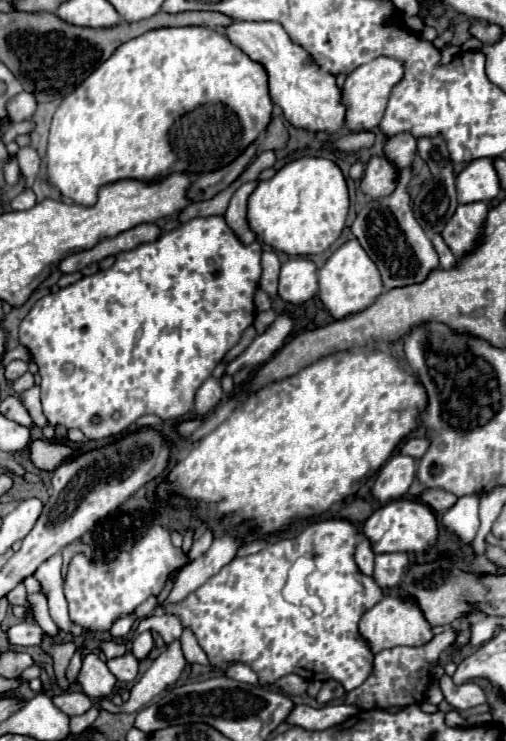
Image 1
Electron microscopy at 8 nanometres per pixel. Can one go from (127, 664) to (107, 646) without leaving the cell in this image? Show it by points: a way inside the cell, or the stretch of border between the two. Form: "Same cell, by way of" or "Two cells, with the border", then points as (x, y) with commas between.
Two cells, with the border (105, 659), (115, 658), (116, 656), (121, 656), (122, 654), (125, 654), (127, 652)

